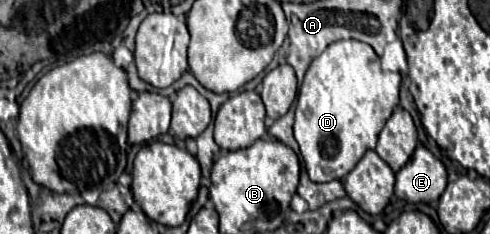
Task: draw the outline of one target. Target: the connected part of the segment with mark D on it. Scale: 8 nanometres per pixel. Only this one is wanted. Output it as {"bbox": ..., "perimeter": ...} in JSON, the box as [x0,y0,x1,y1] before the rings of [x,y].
{"bbox":[295,41,401,183],"perimeter":[[[361,41],[331,43],[307,69],[295,107],[295,139],[309,179],[329,183],[345,179],[365,151],[375,149],[377,135],[399,105],[401,75],[385,71],[373,47]]]}

